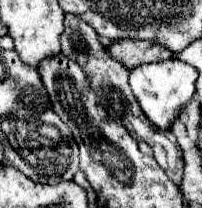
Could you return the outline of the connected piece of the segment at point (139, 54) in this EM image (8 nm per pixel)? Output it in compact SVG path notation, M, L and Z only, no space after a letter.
M119 40L107 48L109 54L119 60L125 68L139 66L143 62L159 62L159 60L173 60L169 48L153 42L153 40Z

